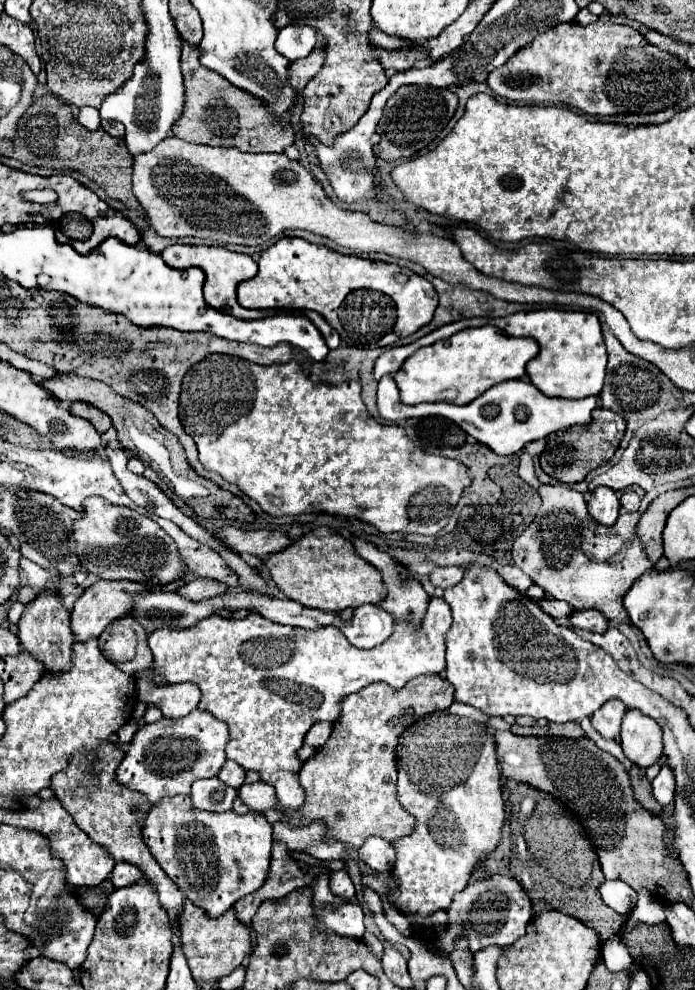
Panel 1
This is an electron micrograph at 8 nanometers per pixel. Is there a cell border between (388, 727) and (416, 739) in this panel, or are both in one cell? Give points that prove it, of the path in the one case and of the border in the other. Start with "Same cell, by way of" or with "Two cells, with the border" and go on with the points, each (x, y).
Two cells, with the border (415, 819), (402, 807), (397, 798), (397, 746), (399, 738), (422, 717), (431, 715), (436, 711), (449, 709), (455, 700)

